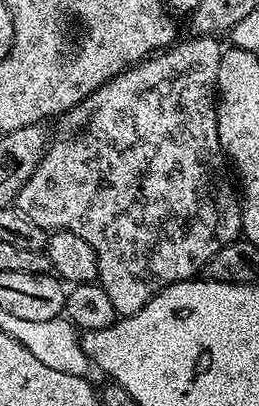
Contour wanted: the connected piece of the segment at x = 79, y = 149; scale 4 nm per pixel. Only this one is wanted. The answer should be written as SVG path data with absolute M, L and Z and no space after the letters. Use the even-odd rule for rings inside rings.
M192 36L192 41L180 40L162 51L142 60L137 65L111 77L100 87L94 89L80 105L74 105L69 112L63 114L58 122L59 134L54 134L53 140L48 144L41 163L33 171L33 175L21 187L17 198L17 208L23 216L29 218L37 227L54 231L56 229L68 229L73 235L81 235L89 247L95 249L97 263L99 264L99 281L105 286L109 300L112 301L116 314L119 317L131 317L149 299L153 299L165 287L175 284L177 281L190 281L198 271L206 270L209 259L221 251L221 247L232 245L240 240L243 228L243 206L240 194L231 186L227 178L229 173L229 161L223 151L223 145L219 141L217 131L217 90L215 80L219 70L219 54L221 45L218 45L214 36Z

